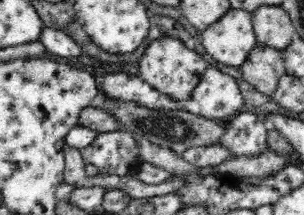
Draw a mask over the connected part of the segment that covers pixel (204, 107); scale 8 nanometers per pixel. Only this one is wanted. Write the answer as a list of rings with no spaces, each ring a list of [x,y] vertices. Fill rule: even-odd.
[[[214,67],[206,68],[191,99],[200,105],[200,115],[224,123],[244,109],[236,80]]]

